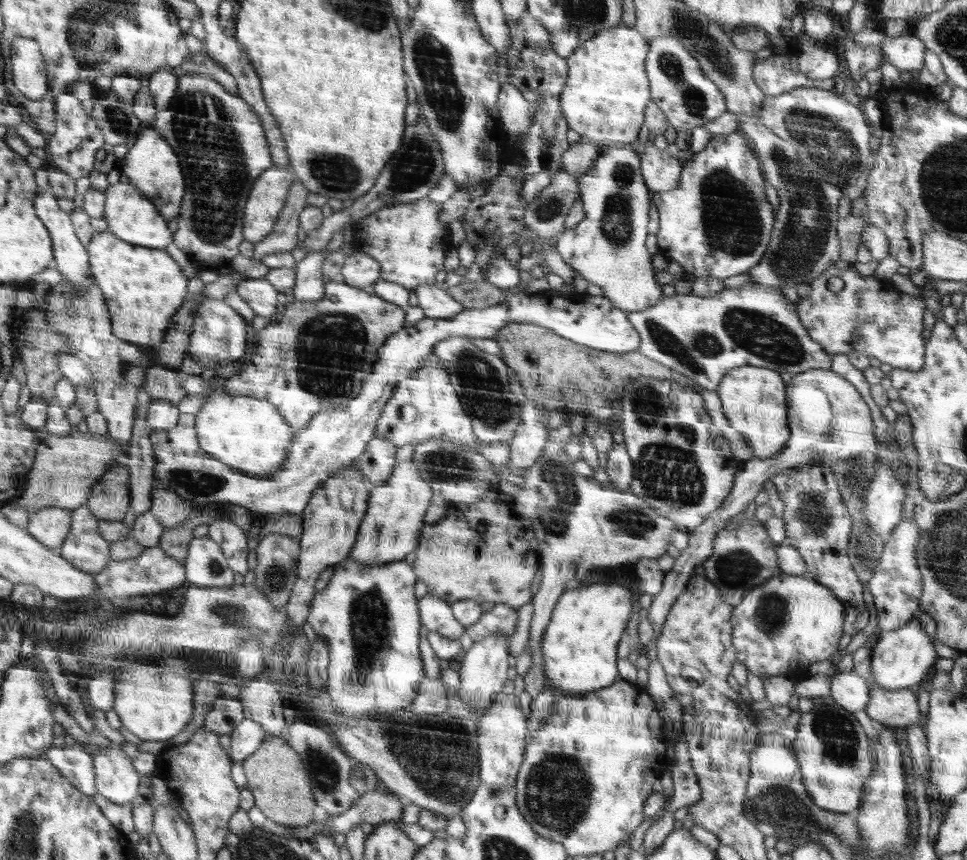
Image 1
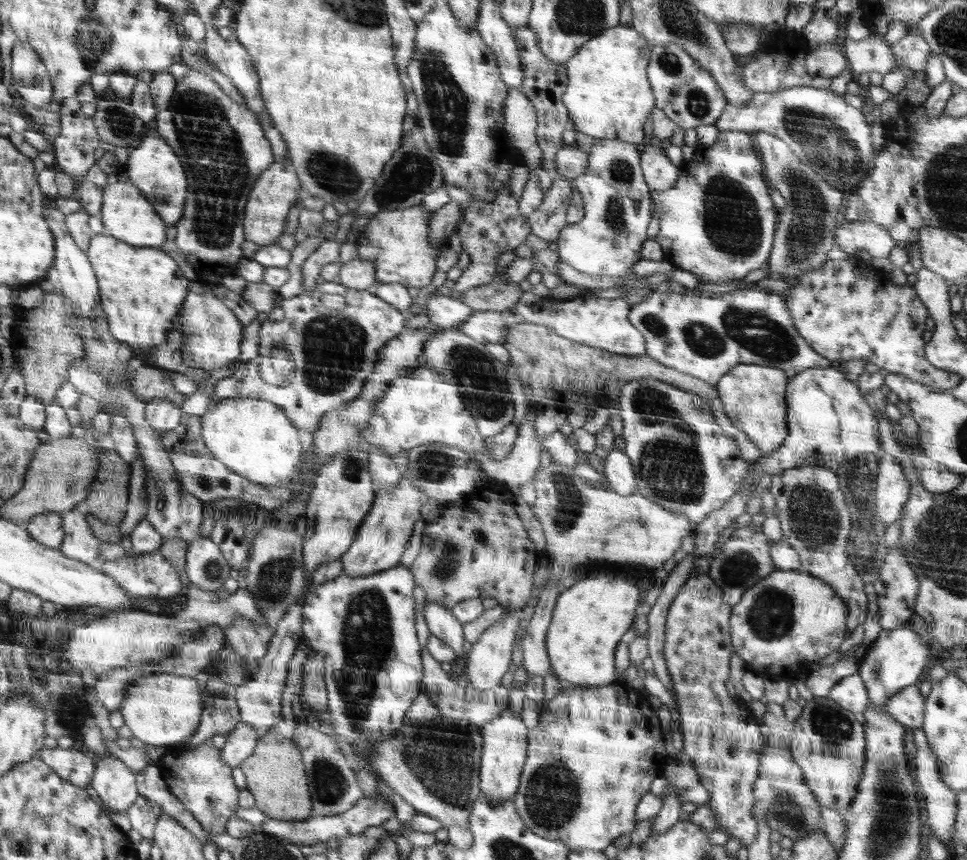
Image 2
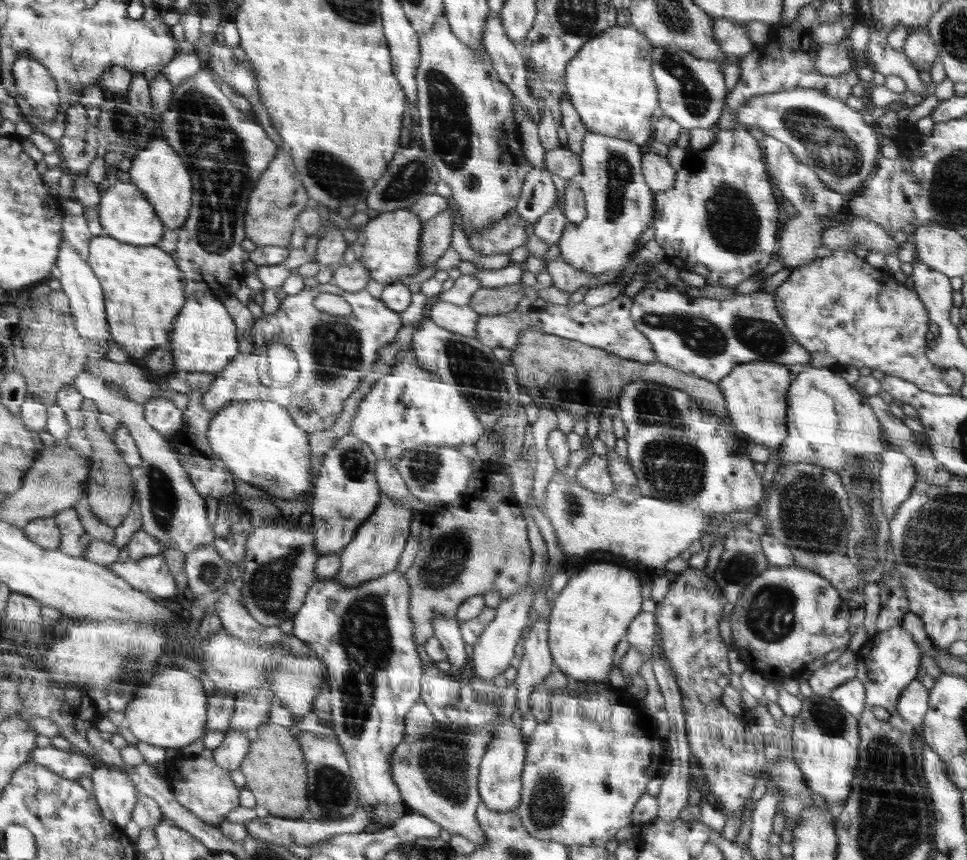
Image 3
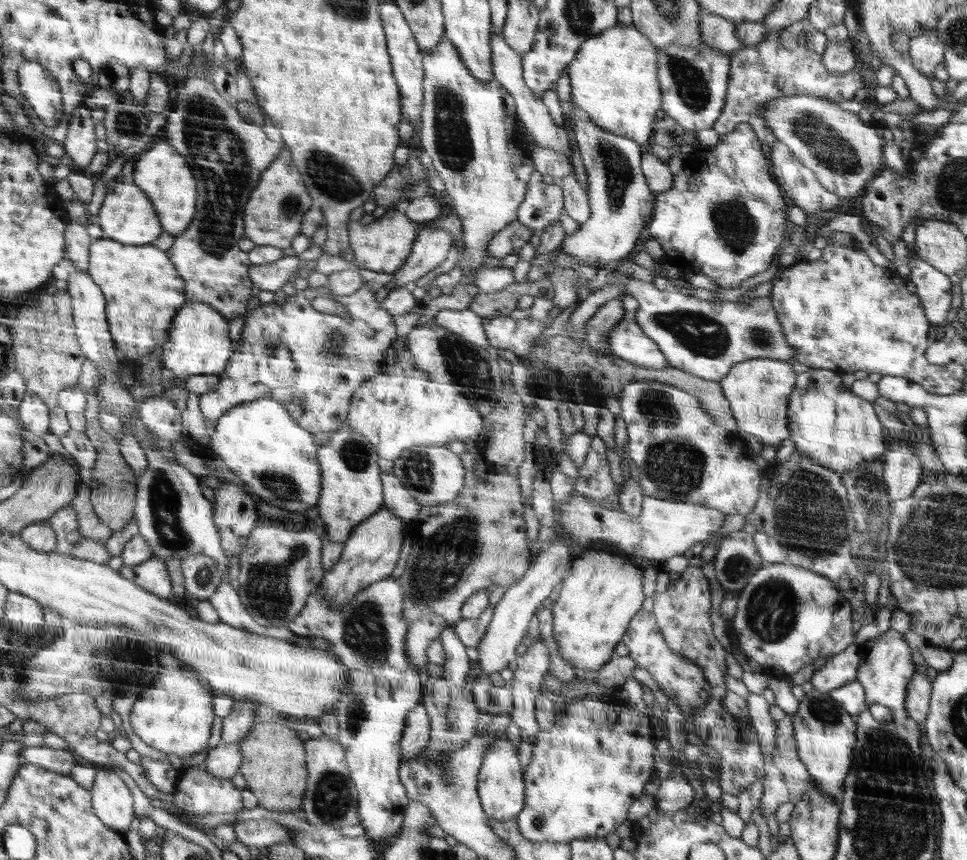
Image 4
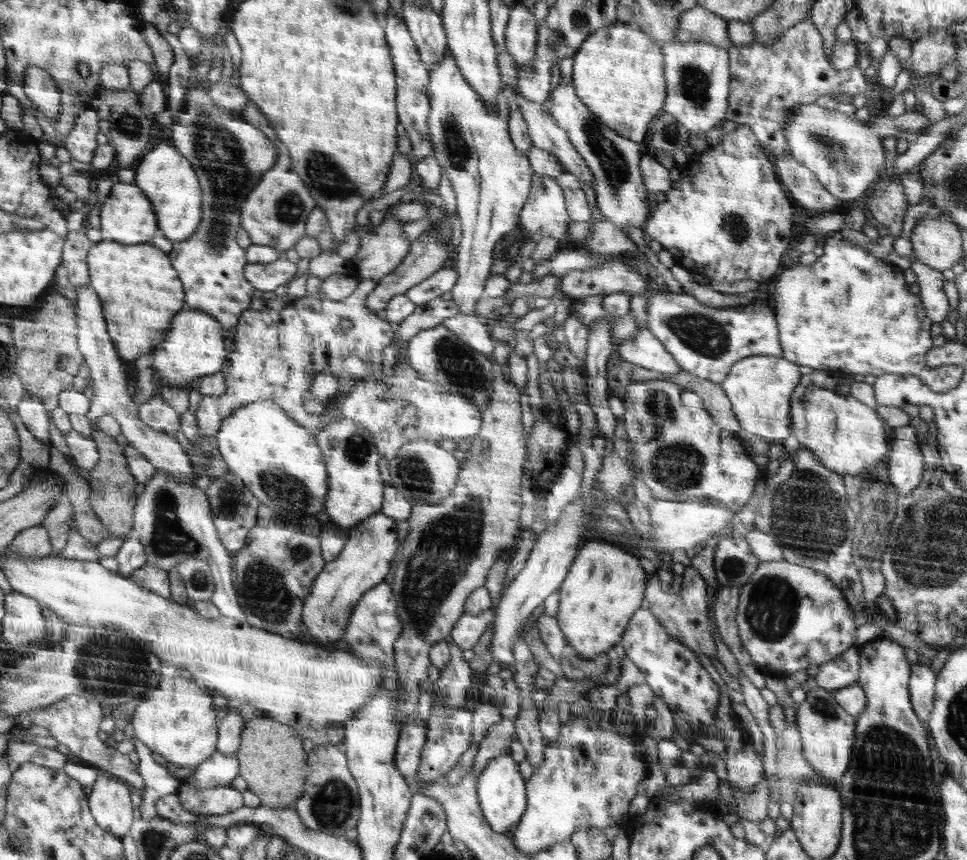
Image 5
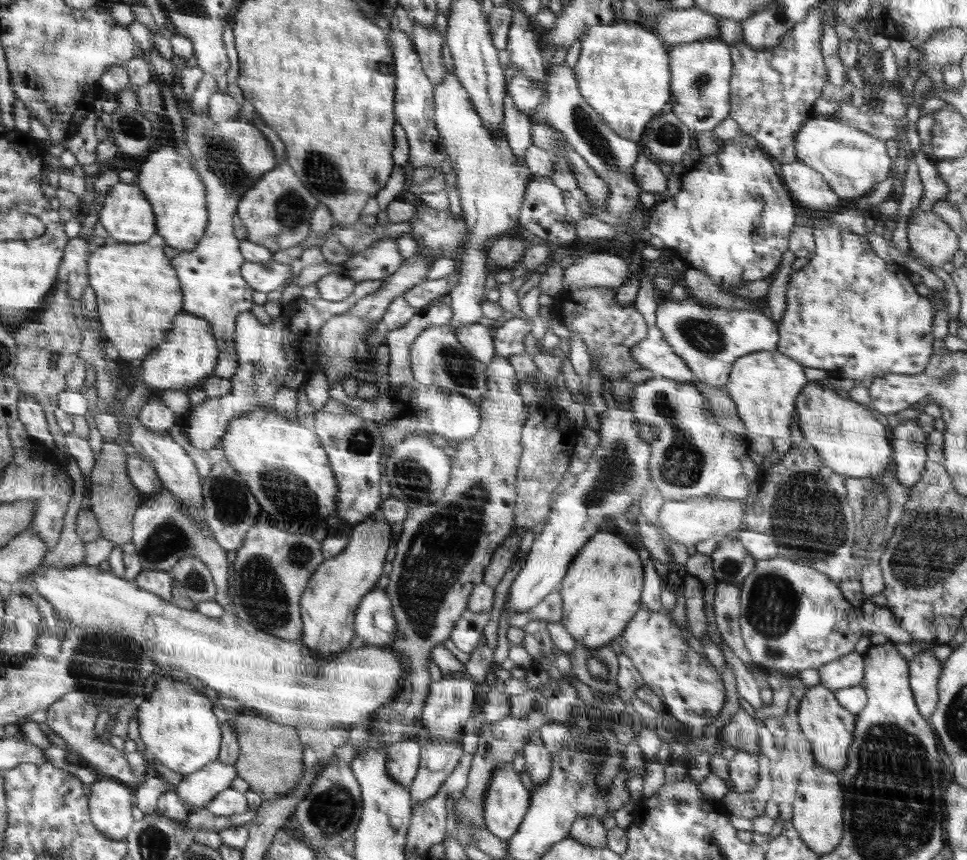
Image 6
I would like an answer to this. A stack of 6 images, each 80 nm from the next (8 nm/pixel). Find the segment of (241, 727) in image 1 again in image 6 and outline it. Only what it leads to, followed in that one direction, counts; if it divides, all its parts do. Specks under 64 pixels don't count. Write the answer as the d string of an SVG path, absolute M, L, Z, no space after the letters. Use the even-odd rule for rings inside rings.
M217 759L197 773L183 776L175 792L190 813L204 809L215 794L231 786L237 773L235 766L228 765Z

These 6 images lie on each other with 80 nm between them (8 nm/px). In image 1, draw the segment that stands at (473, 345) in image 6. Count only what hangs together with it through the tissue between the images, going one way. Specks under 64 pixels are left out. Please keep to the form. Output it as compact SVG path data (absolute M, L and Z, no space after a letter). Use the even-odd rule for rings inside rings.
M424 284L413 290L418 298L418 306L422 308L426 317L447 319L462 312L462 309L466 309L460 302L435 285Z

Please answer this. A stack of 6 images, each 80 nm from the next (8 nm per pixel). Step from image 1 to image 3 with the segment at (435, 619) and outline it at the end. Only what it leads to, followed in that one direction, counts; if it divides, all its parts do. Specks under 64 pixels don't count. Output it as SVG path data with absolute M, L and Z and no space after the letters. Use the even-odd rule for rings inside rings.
M442 615L433 622L434 637L441 642L442 648L446 651L447 660L452 664L451 674L460 670L467 664L467 654L465 651L465 642L460 634L460 623L455 618L448 618Z

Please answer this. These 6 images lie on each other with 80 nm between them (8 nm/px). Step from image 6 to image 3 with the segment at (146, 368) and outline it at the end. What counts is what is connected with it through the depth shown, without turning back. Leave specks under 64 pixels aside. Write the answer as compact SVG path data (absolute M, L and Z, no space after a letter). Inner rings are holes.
M196 293L188 297L189 300L178 314L173 333L170 335L169 343L173 352L174 371L221 372L238 354L234 319L216 295Z

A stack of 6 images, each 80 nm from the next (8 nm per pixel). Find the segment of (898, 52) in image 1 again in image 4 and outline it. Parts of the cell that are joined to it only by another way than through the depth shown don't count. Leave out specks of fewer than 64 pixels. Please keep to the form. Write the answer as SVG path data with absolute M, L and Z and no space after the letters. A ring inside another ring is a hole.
M935 30L924 32L909 41L907 58L910 58L913 68L921 74L932 74L940 64L944 64L944 46Z

